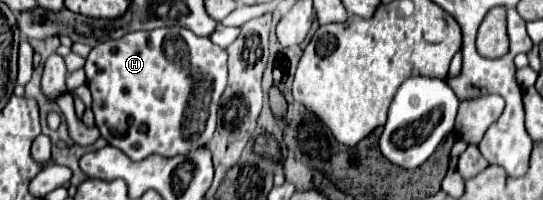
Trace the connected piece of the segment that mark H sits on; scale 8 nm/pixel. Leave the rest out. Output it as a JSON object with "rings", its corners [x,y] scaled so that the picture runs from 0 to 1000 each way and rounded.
{"rings":[[[295,135],[284,155],[247,155],[228,175],[225,195],[206,195],[199,215],[184,215],[177,235],[169,235],[169,255],[158,285],[158,415],[169,455],[169,555],[177,575],[177,635],[184,645],[184,675],[199,705],[199,725],[217,735],[221,755],[228,755],[243,805],[258,805],[269,795],[273,775],[302,775],[302,785],[317,785],[317,775],[346,775],[346,755],[357,755],[361,735],[379,735],[383,705],[394,675],[398,645],[398,605],[401,605],[401,515],[405,515],[405,475],[413,465],[416,435],[416,385],[420,385],[420,265],[416,245],[394,225],[387,195],[379,185],[365,185],[346,145],[335,135]]]}

